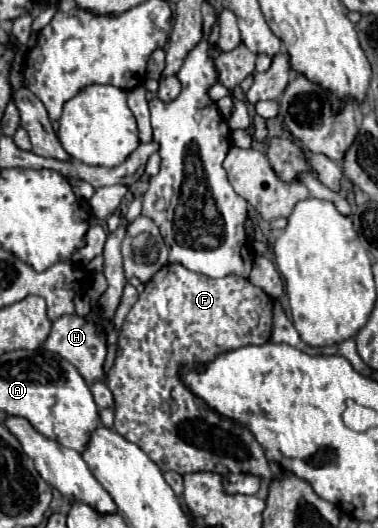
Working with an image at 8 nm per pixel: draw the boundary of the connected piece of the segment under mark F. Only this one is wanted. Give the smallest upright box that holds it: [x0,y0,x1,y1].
[107,263,273,479]

